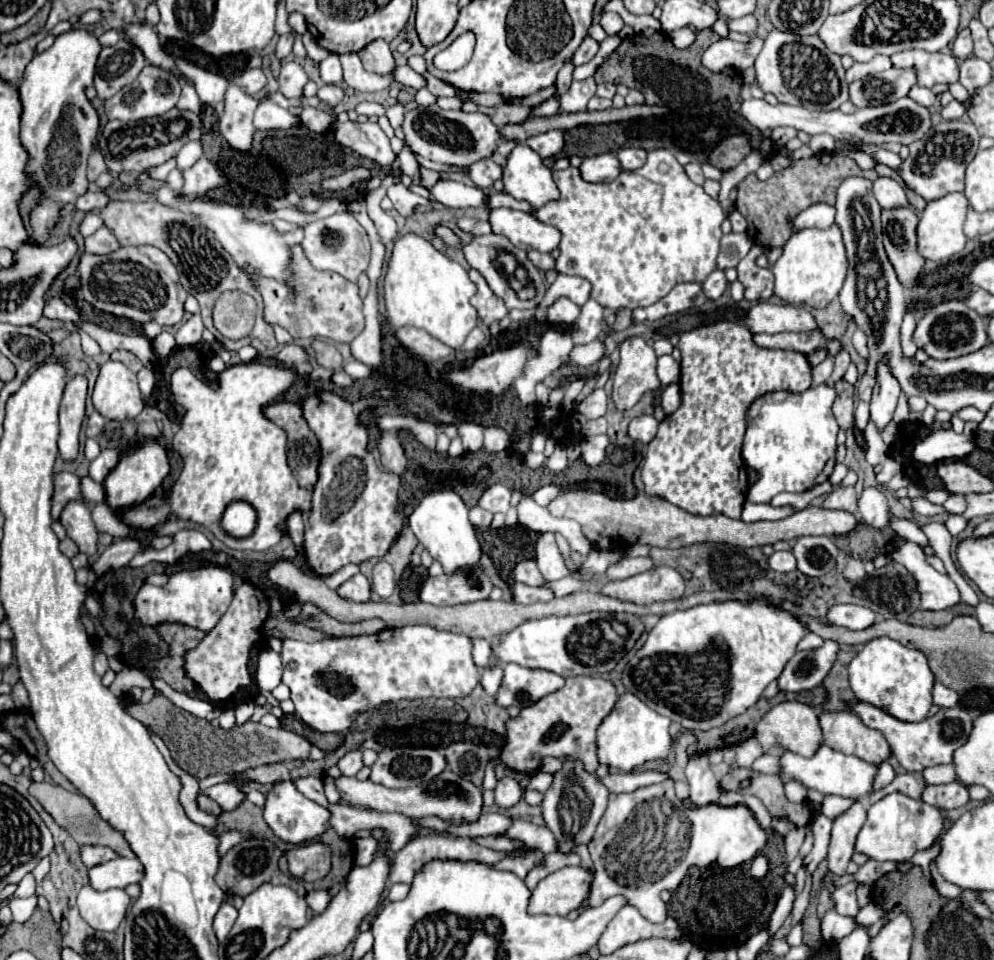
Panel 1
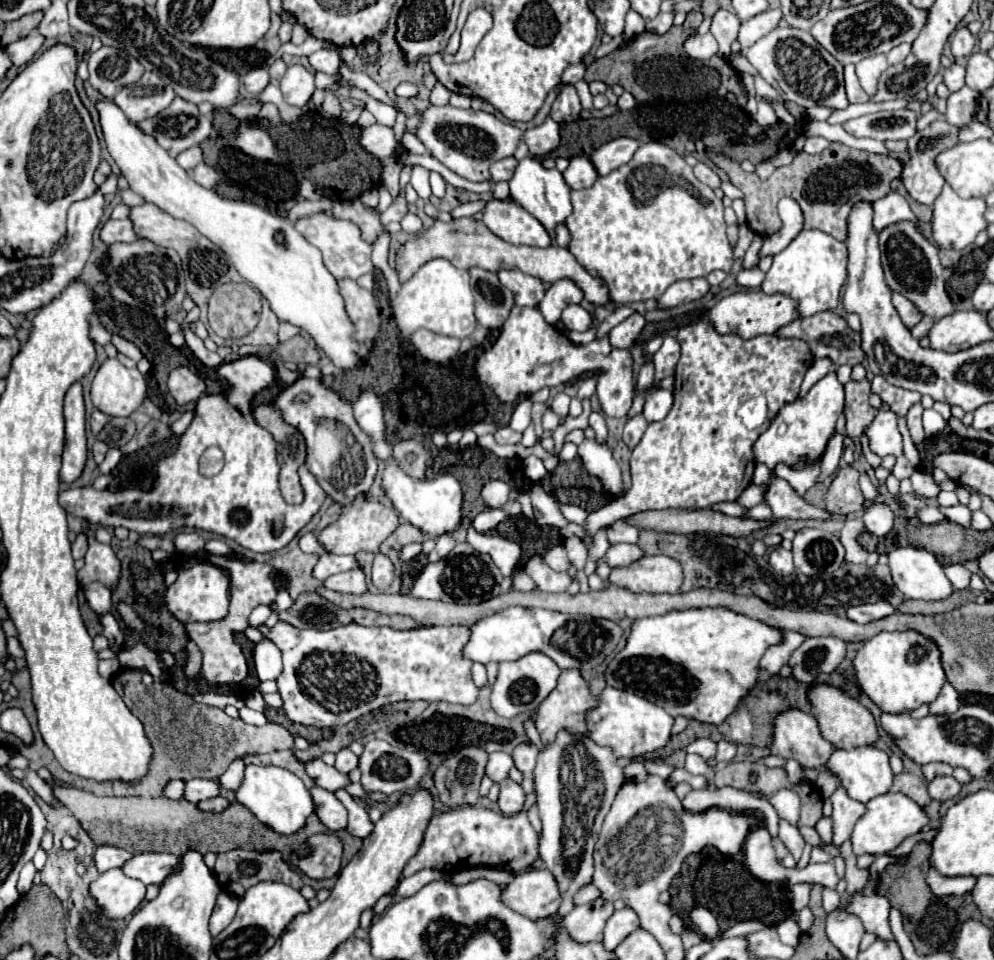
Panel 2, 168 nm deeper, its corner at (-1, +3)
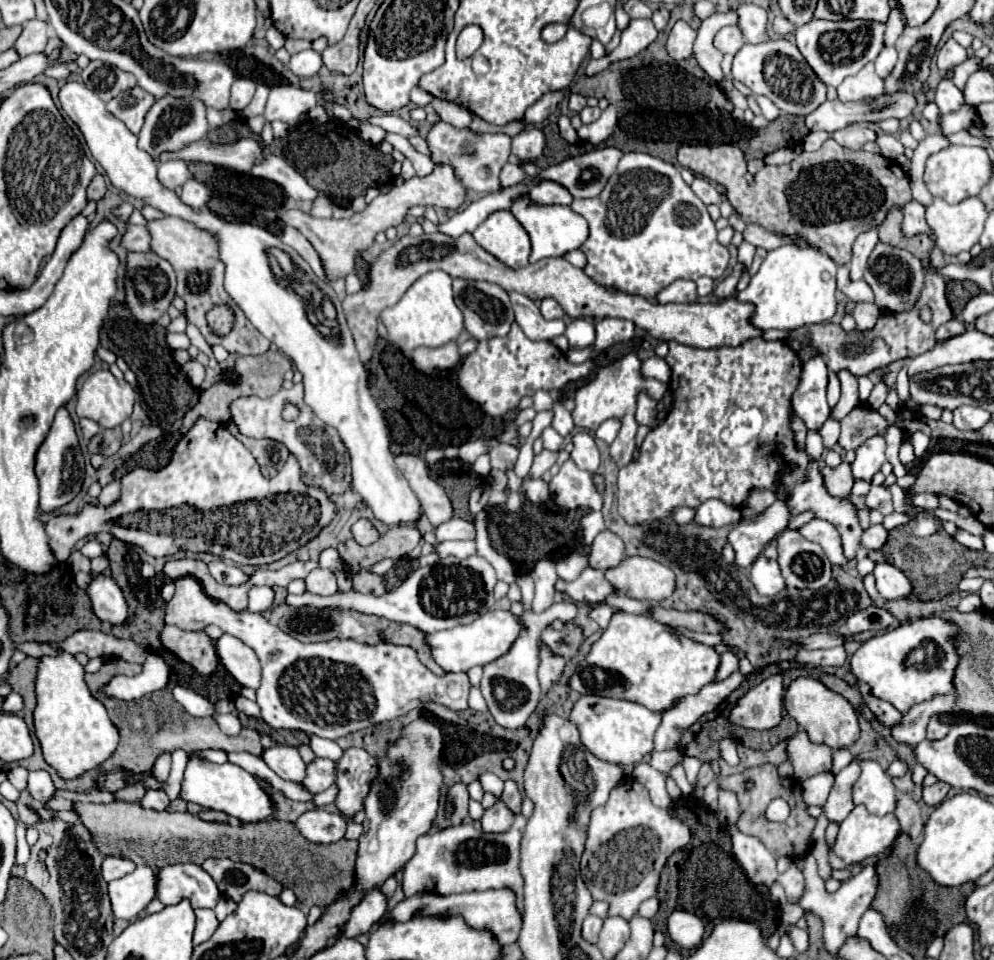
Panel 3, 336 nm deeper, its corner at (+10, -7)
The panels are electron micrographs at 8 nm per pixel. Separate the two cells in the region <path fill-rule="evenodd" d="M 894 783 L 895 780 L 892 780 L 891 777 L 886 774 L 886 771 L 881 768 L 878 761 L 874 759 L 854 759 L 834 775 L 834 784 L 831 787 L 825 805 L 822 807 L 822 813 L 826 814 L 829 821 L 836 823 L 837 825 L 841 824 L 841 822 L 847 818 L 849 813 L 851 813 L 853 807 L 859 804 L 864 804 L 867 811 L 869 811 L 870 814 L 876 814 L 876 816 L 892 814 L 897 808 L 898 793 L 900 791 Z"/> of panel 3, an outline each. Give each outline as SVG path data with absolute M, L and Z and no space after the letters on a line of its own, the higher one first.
M858 759L852 760L847 766L834 775L834 784L829 797L822 807L829 821L841 824L851 813L855 803L852 796L854 782L861 776L861 766Z
M858 759L861 776L854 782L852 796L855 805L864 804L870 814L885 816L894 813L899 788L874 759Z

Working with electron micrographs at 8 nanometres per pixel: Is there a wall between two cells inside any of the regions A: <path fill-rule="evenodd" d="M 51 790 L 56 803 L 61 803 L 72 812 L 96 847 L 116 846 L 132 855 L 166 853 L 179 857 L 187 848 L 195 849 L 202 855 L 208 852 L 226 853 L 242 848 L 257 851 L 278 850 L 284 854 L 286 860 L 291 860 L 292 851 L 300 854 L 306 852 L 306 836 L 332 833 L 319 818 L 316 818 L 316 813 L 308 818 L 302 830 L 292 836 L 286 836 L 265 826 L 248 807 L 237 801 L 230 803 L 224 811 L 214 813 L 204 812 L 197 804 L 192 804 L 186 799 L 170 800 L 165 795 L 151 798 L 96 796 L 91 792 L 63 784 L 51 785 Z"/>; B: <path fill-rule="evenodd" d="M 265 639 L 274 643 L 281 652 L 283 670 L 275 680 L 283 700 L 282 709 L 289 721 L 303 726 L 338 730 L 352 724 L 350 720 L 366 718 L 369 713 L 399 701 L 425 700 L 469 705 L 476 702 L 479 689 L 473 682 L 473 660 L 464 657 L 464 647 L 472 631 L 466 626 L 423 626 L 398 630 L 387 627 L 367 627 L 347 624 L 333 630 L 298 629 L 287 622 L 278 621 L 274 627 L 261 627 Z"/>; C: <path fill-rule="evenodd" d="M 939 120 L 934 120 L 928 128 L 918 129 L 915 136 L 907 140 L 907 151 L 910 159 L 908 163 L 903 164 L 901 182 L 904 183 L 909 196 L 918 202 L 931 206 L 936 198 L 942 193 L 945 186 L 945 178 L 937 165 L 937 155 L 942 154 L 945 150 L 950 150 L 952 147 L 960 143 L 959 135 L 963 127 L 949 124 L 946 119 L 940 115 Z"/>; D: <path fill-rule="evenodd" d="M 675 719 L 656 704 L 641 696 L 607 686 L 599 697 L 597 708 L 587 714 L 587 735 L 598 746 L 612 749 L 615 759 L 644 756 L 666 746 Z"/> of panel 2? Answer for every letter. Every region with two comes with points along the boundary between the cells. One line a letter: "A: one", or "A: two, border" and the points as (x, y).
A: one
B: one
C: one
D: one

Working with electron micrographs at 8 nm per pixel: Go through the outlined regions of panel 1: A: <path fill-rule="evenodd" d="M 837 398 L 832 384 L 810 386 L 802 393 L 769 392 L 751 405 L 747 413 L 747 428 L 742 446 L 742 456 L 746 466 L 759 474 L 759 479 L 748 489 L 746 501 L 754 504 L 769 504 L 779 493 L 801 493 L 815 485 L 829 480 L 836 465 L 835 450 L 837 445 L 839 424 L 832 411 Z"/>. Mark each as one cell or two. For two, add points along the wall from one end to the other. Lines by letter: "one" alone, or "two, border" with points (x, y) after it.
A: one

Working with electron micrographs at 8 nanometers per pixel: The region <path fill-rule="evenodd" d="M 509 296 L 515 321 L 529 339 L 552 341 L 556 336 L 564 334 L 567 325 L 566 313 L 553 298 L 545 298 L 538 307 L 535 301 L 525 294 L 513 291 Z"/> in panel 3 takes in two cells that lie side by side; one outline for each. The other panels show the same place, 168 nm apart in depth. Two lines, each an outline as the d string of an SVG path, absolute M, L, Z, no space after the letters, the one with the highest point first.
M517 291L509 293L510 302L514 310L515 321L523 333L531 340L552 341L556 336L564 334L567 320L545 320L540 312L540 307L529 296Z
M545 298L540 303L540 312L545 320L556 320L565 318L566 313L564 312L561 305L553 298Z

